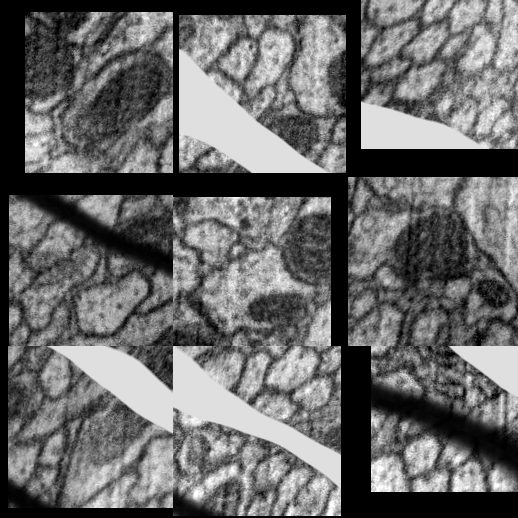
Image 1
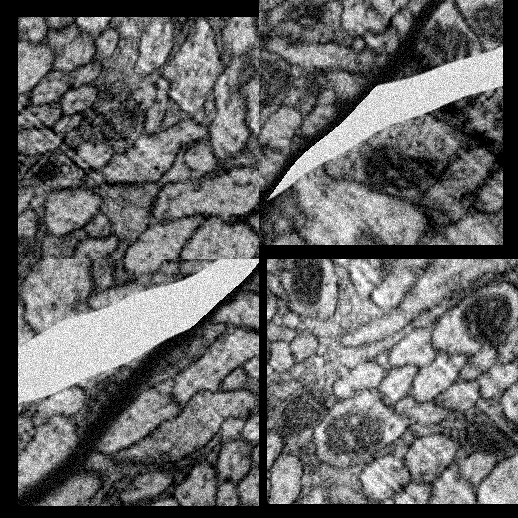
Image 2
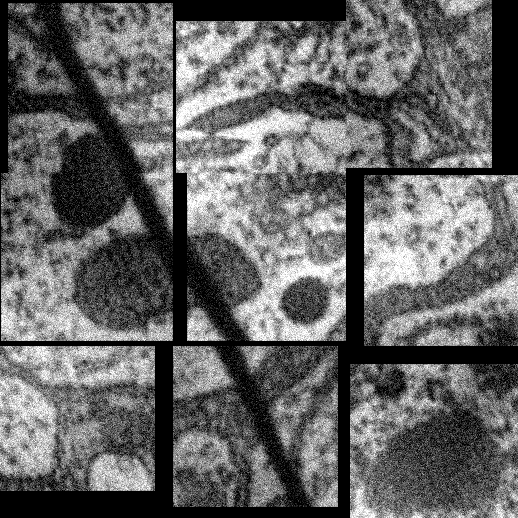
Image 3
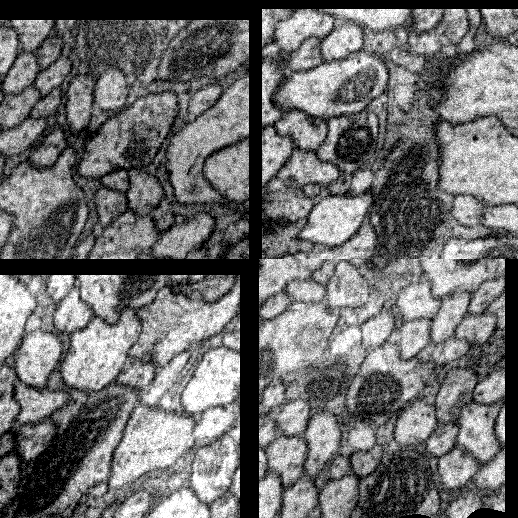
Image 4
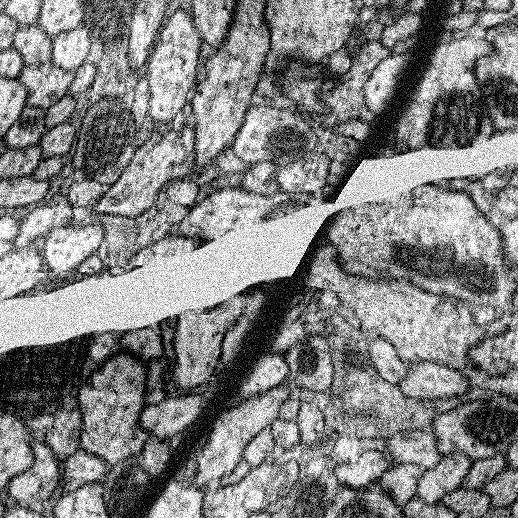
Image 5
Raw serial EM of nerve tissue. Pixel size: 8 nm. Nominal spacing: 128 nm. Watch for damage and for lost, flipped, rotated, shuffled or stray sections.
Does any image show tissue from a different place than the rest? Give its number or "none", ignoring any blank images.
3

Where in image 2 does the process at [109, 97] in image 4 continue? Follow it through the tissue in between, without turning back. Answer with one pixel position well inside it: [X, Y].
[93, 154]

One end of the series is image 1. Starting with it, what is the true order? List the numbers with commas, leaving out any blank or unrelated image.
1, 2, 5, 4

